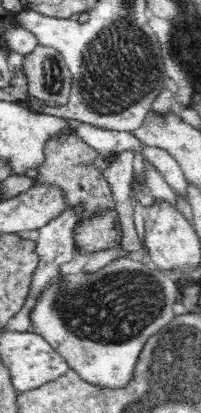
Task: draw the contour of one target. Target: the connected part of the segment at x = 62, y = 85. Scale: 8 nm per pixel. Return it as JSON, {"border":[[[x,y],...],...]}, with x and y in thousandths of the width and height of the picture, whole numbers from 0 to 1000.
{"border":[[[189,107],[154,128],[119,133],[109,162],[144,194],[139,240],[119,249],[144,274],[204,276],[214,259],[284,259],[333,249],[363,189],[303,126]]]}

